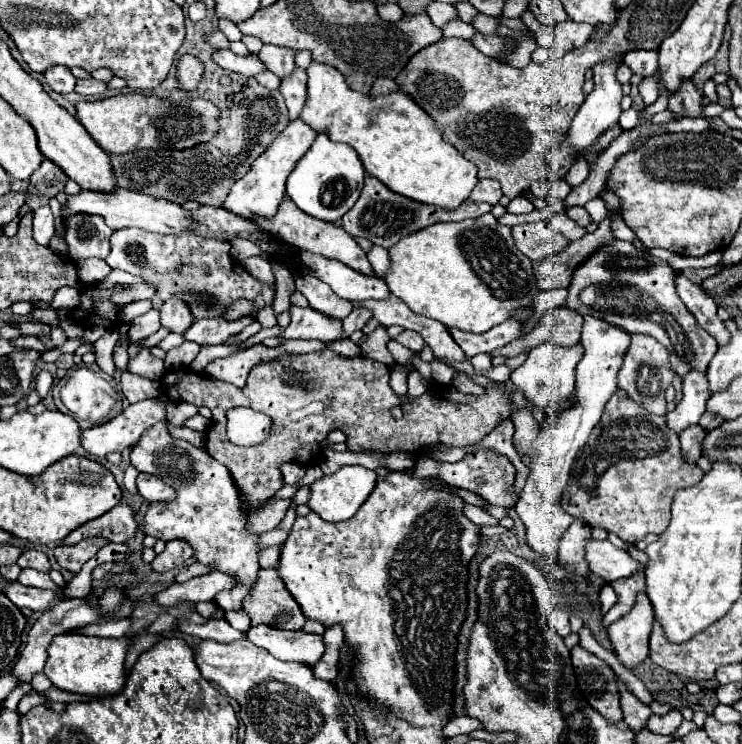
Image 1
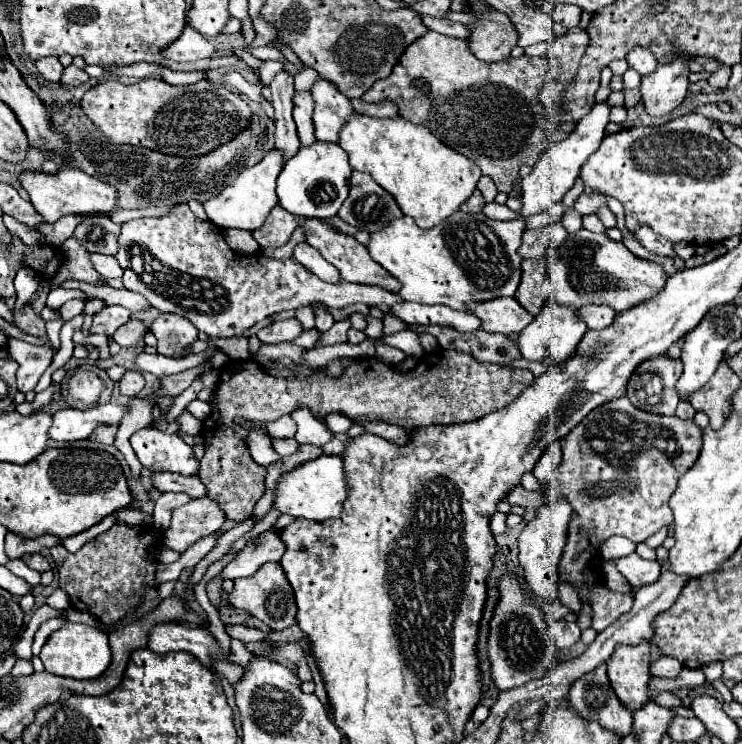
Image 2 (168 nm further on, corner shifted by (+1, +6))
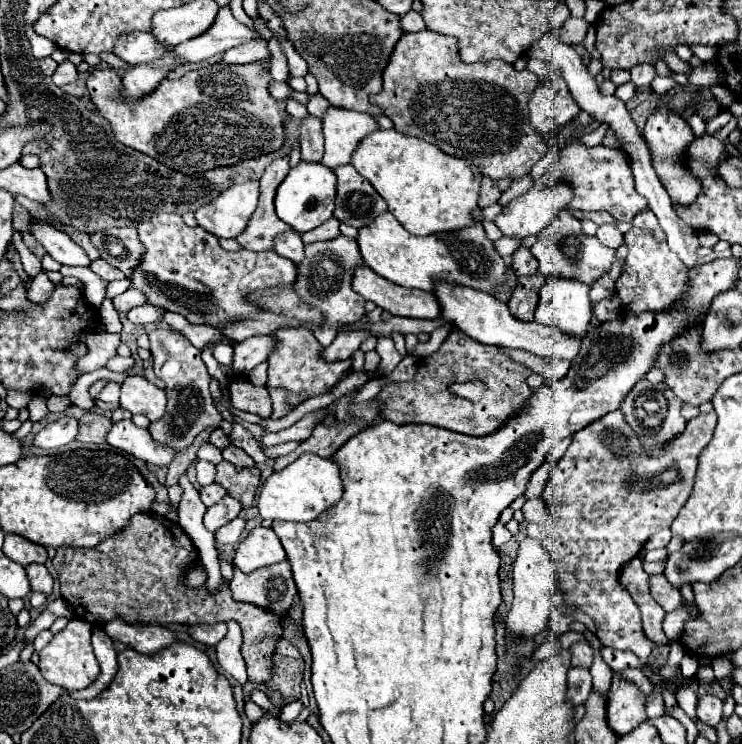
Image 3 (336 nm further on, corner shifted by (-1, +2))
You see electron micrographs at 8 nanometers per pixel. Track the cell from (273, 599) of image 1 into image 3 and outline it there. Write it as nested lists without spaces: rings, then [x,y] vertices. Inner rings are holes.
[[[287,561],[257,569],[249,575],[235,569],[235,577],[229,583],[229,589],[235,601],[251,603],[277,615],[283,615],[293,605],[297,595],[297,587],[293,583],[291,567]]]

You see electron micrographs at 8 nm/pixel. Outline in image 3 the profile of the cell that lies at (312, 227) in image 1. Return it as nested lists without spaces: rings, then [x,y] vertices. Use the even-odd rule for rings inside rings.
[[[359,265],[353,275],[353,289],[365,297],[365,301],[373,301],[385,311],[401,317],[437,317],[439,301],[431,297],[431,293],[423,293],[421,289],[405,289],[399,287],[385,277],[377,275],[371,267]]]

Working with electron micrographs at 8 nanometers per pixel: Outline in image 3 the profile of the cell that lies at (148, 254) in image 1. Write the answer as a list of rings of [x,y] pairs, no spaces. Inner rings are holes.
[[[159,213],[153,219],[139,223],[137,233],[145,251],[143,251],[143,257],[139,259],[139,265],[131,271],[131,277],[129,277],[131,287],[139,289],[151,305],[181,313],[189,323],[195,323],[195,325],[211,325],[219,329],[221,325],[237,321],[239,317],[263,313],[267,309],[257,301],[253,301],[251,295],[267,287],[291,287],[295,285],[295,279],[297,279],[297,265],[291,259],[281,257],[279,253],[273,253],[273,251],[255,253],[245,249],[245,251],[229,253],[219,245],[217,237],[213,237],[201,227],[185,225],[183,217],[177,213]],[[157,285],[173,285],[177,289],[159,289]]]

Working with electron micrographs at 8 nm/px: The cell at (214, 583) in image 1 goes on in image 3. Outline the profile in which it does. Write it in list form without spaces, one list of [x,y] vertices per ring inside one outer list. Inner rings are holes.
[[[255,527],[237,547],[233,565],[243,573],[285,561],[285,549],[273,529]]]

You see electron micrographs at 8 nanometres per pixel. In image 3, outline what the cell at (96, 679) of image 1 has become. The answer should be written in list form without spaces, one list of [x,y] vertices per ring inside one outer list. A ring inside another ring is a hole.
[[[71,619],[69,625],[63,631],[59,631],[47,647],[41,649],[39,657],[41,657],[39,669],[41,669],[43,677],[55,685],[61,685],[67,691],[85,689],[97,679],[97,677],[69,677],[69,665],[99,665],[99,661],[93,653],[93,645],[91,645],[91,625],[87,625],[87,621]]]

